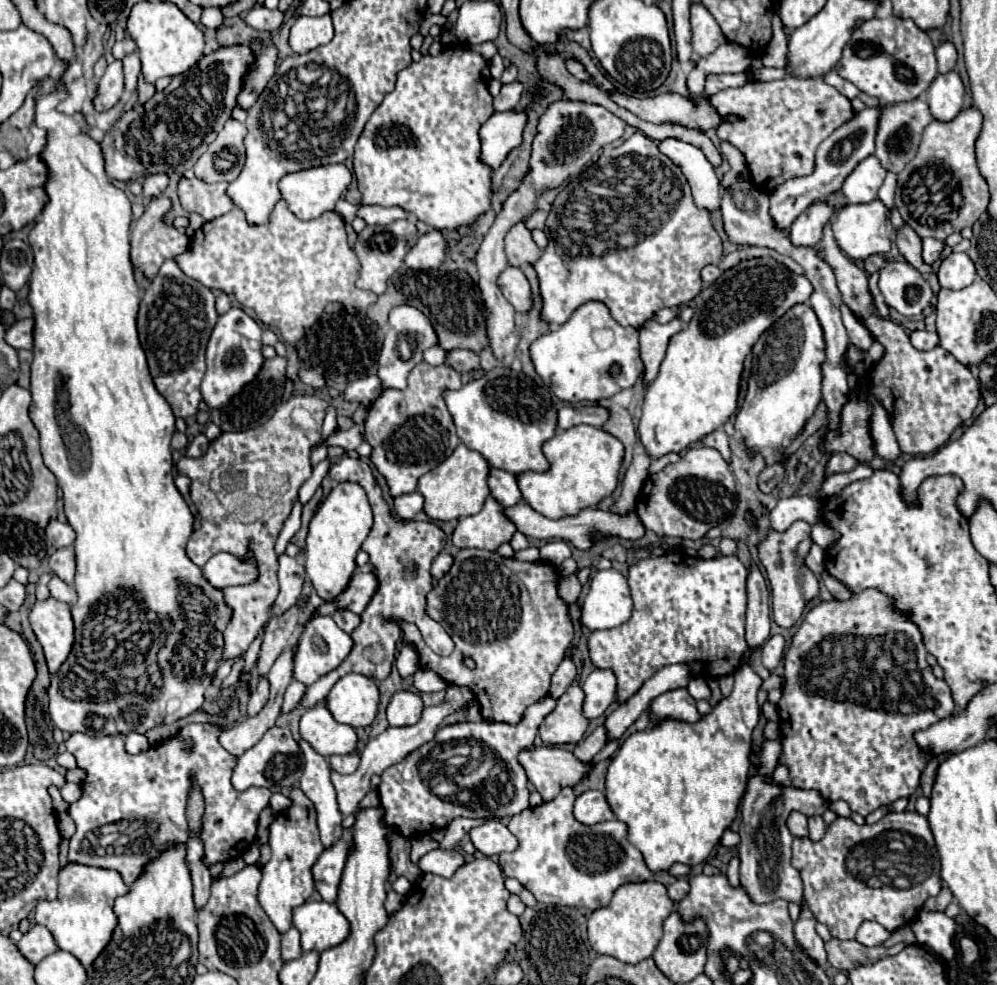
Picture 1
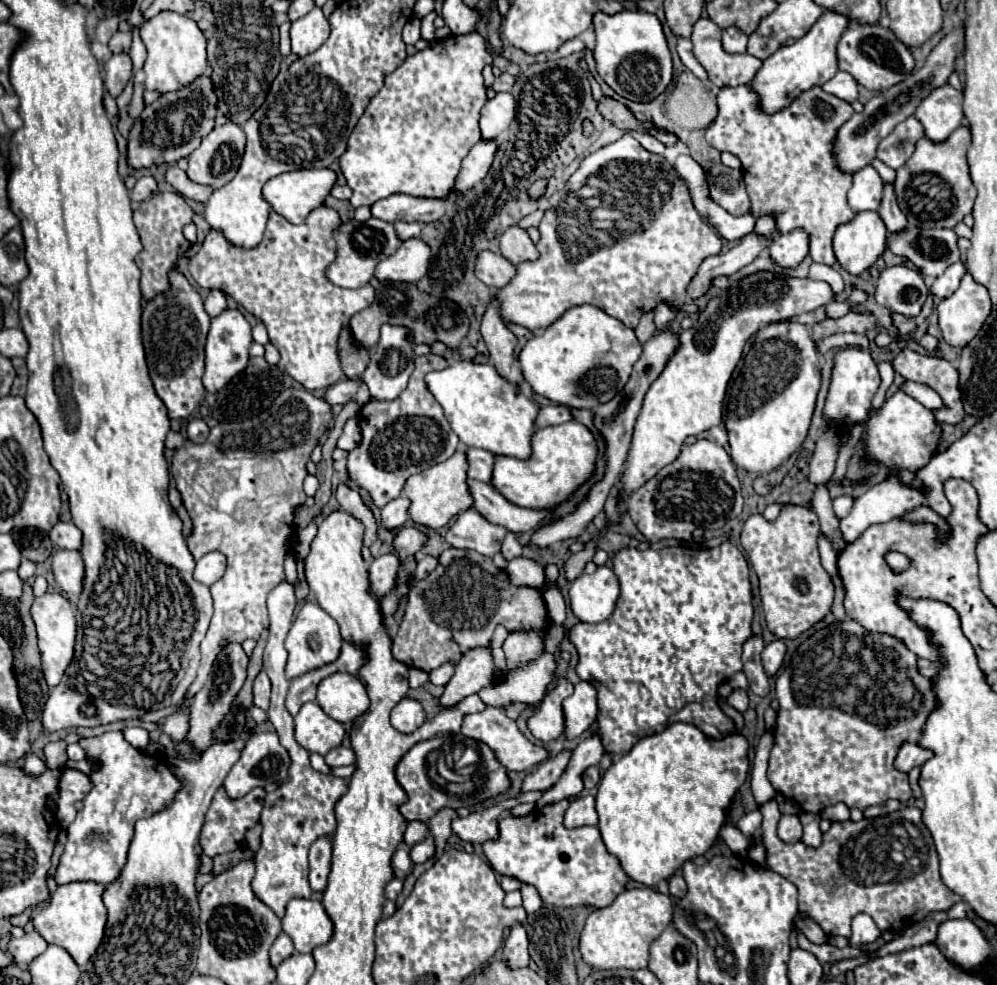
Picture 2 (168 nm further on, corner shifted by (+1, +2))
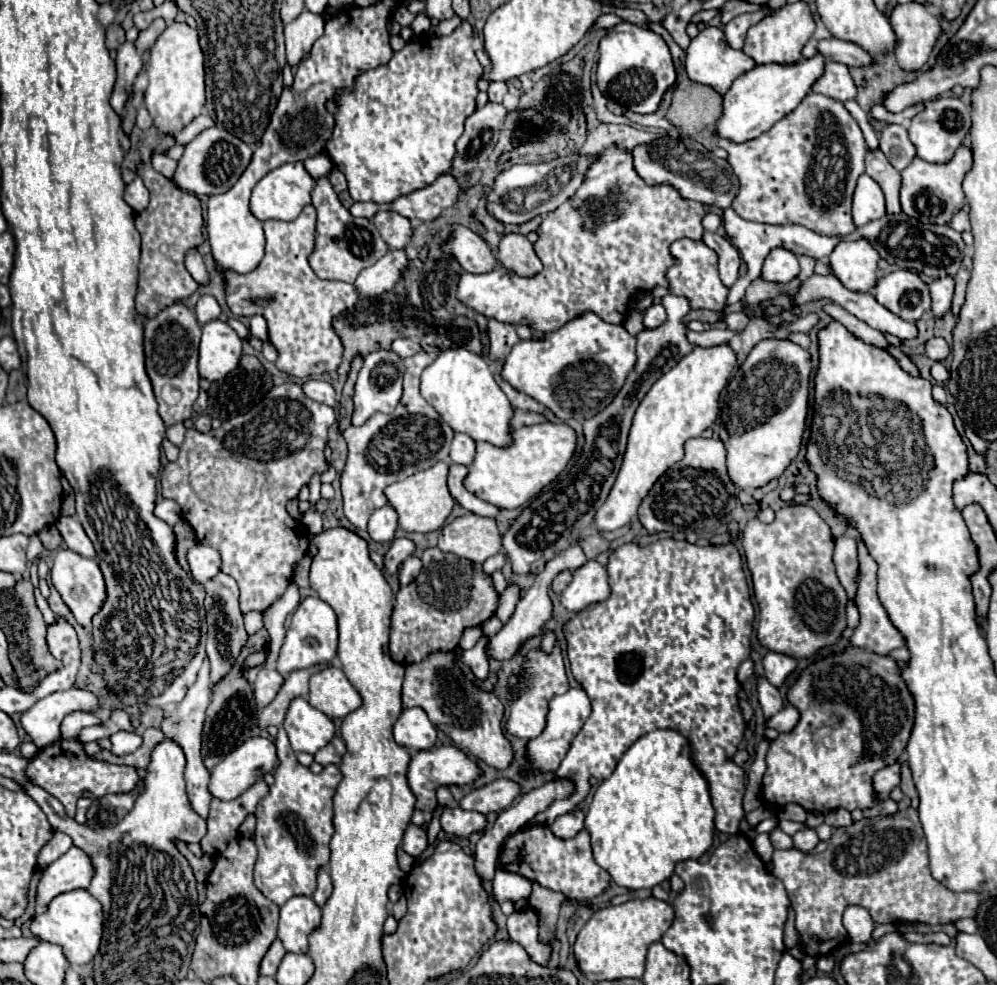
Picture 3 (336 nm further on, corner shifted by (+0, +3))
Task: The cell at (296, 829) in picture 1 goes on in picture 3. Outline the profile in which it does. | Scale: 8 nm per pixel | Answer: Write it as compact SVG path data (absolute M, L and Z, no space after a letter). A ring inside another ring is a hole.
M280 726L278 728L278 738L276 738L276 748L278 748L278 768L274 770L274 786L270 786L270 792L260 800L256 808L256 830L254 830L254 842L258 846L258 860L254 868L254 884L256 888L274 904L282 906L286 900L292 896L312 896L316 890L316 870L318 866L326 866L330 860L330 838L332 838L332 796L336 786L342 780L342 772L330 764L326 766L320 774L314 774L310 768L302 766L290 746L286 730Z

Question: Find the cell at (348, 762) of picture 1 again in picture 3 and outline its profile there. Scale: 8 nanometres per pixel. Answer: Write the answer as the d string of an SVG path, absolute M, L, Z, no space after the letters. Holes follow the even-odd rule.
M334 738L332 742L328 742L322 750L318 750L318 752L314 754L314 760L316 760L318 764L322 764L322 766L328 766L328 764L338 766L338 764L342 762L344 754L346 754L346 744L344 744L340 738Z

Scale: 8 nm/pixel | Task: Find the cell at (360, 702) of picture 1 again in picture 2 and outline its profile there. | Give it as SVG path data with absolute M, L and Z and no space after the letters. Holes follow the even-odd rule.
M333 673L317 687L319 707L339 723L351 723L369 709L369 697L357 675Z

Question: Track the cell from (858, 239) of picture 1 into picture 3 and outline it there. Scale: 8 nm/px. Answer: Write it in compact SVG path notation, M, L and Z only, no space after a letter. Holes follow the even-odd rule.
M858 238L852 242L838 242L830 254L830 268L834 276L854 292L870 292L876 284L878 252L866 240Z

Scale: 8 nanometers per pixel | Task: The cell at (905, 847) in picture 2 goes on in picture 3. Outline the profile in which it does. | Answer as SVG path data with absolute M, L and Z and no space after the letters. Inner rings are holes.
M914 808L896 812L892 816L862 818L844 828L834 828L832 838L820 842L814 850L802 852L796 848L774 850L772 854L772 874L778 876L790 896L792 908L796 912L796 928L800 932L800 946L806 954L822 954L822 942L834 940L844 942L846 930L842 924L842 914L848 906L864 906L876 924L898 924L898 922L924 922L924 924L950 924L966 916L976 916L980 896L976 892L952 892L942 886L930 874L926 836Z

